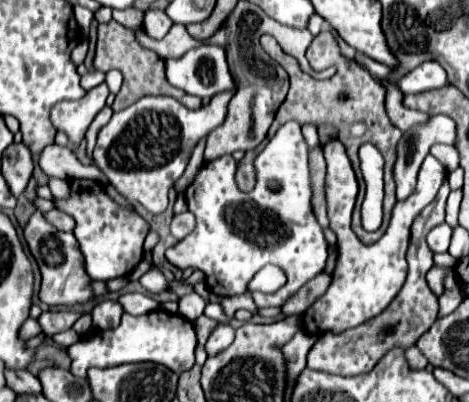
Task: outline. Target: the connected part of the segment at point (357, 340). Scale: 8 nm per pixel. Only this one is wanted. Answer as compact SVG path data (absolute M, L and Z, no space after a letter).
M444 180L442 188L438 190L438 196L418 214L418 218L412 224L410 248L406 254L408 278L406 278L406 284L402 286L400 294L396 296L396 300L392 300L392 304L382 314L374 316L372 320L368 320L352 330L346 330L340 334L318 336L316 344L308 352L306 366L310 370L322 370L328 374L338 374L338 376L356 376L356 374L370 372L376 366L376 362L390 348L396 348L396 346L410 348L432 326L432 322L438 316L438 298L432 294L432 290L428 288L428 282L426 282L426 272L434 266L434 262L432 262L434 254L430 252L430 248L426 244L426 232L430 232L436 224L444 222L444 206L446 206L448 194L450 194L448 180Z

